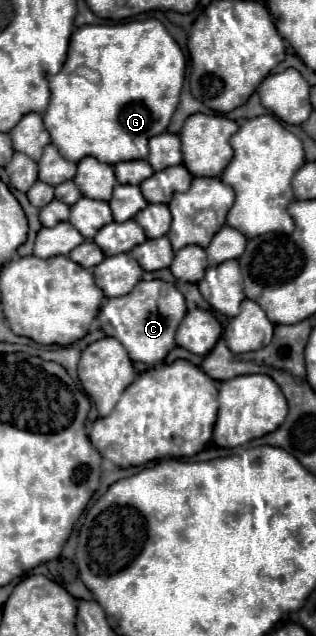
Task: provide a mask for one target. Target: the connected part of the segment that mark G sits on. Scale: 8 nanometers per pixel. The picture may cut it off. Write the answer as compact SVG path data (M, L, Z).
M156 18L76 28L70 38L64 68L60 74L48 76L52 92L50 106L40 114L52 144L58 146L58 152L70 162L80 162L84 156L94 156L106 164L146 158L148 140L166 132L178 106L185 70L186 58L182 58L180 46Z

